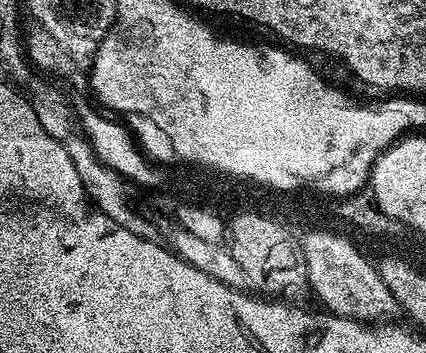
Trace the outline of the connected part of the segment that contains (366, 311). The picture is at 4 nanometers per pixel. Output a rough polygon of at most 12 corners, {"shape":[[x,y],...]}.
{"shape":[[303,234],[311,292],[328,313],[401,312],[379,268],[342,235]]}

